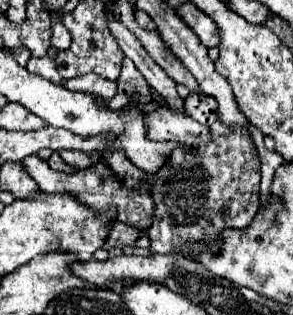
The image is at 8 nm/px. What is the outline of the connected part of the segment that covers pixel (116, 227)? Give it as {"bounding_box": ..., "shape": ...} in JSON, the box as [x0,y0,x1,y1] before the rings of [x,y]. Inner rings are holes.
{"bounding_box":[105,222,143,250],"shape":[[[113,222],[113,230],[109,232],[109,242],[105,242],[105,250],[111,250],[111,248],[123,248],[123,246],[135,246],[139,234],[143,230],[135,228],[135,226],[127,226],[127,224],[121,224],[121,222]]]}

